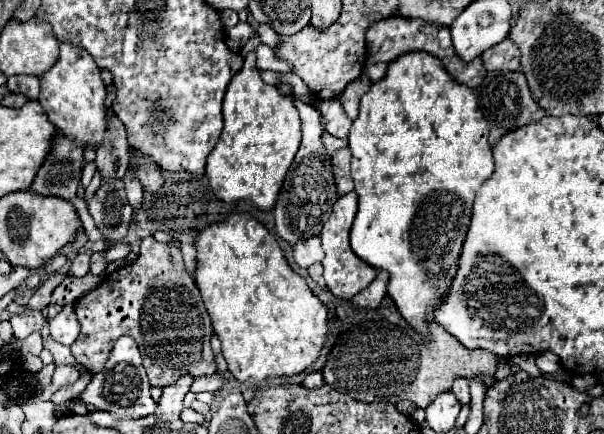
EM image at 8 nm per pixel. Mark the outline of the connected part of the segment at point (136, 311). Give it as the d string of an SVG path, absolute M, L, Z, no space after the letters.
M153 236L143 238L141 250L139 250L139 256L135 262L111 272L93 292L85 294L75 304L75 312L77 312L77 320L81 324L81 334L71 344L71 354L75 356L77 362L81 362L93 374L103 370L113 344L121 336L131 336L137 342L151 386L165 388L167 384L175 384L177 378L181 378L183 374L191 374L193 378L197 378L197 376L213 374L217 370L215 356L209 346L209 340L213 334L211 320L203 306L199 288L195 286L193 278L187 274L187 270L183 266L181 250L175 246L157 242Z

